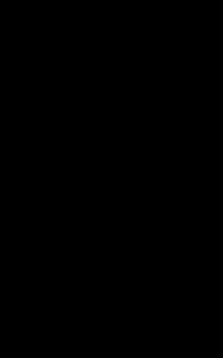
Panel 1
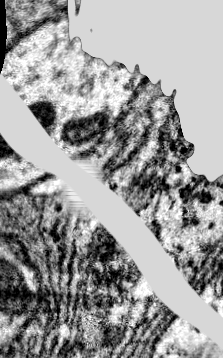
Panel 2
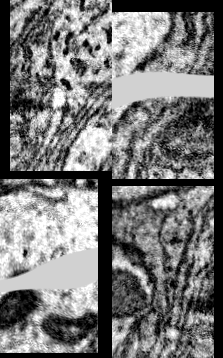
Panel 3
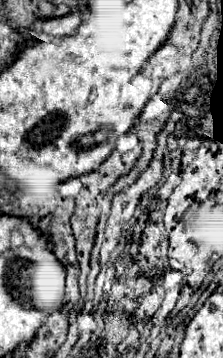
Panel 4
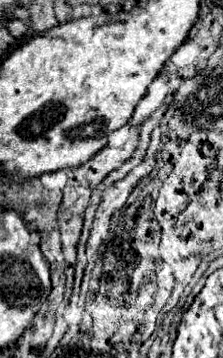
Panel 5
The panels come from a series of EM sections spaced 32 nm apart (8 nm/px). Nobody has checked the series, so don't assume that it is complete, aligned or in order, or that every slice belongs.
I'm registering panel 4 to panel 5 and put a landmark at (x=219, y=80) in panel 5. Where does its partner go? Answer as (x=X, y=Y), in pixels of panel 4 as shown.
(x=204, y=78)

